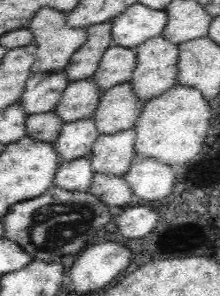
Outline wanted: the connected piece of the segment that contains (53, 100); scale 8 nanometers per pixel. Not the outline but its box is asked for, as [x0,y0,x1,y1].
[20,70,70,116]

